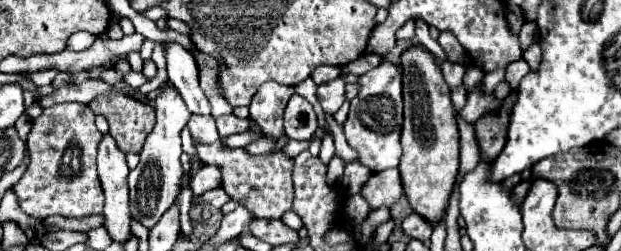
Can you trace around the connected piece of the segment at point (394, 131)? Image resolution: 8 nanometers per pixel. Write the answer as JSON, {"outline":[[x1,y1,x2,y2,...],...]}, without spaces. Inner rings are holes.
{"outline":[[386,57,382,63,368,73,358,77,358,95,350,101,350,113,344,123,344,137,348,145,358,153,358,163,368,167,372,173,398,167,402,147,402,75,400,69]]}

